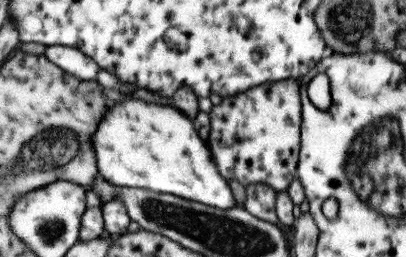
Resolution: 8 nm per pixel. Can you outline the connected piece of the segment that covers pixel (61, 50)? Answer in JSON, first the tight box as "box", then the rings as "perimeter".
{"box":[44,45,101,81],"perimeter":[[[52,45],[46,47],[44,55],[67,74],[82,81],[96,80],[96,74],[101,70],[94,60],[80,53],[76,48]]]}

